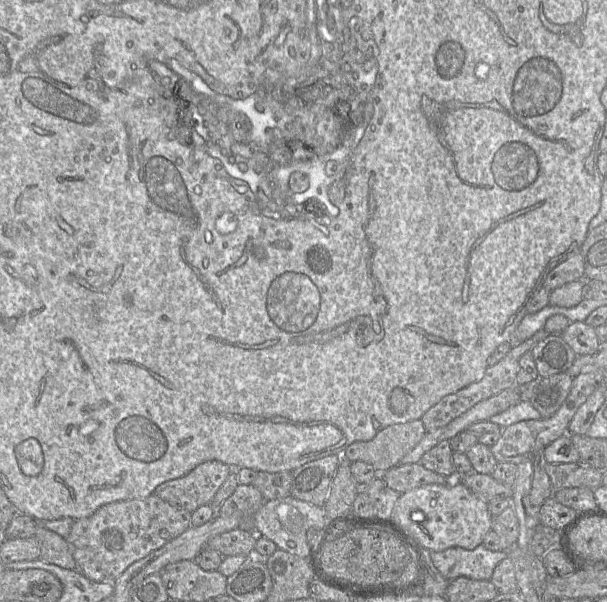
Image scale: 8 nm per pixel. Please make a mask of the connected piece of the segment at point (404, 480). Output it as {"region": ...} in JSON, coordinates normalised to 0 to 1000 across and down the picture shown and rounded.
{"region":[[[692,769],[657,771],[624,789],[629,789],[641,811],[661,821],[694,807],[735,804],[738,799],[735,792],[702,779]]]}

